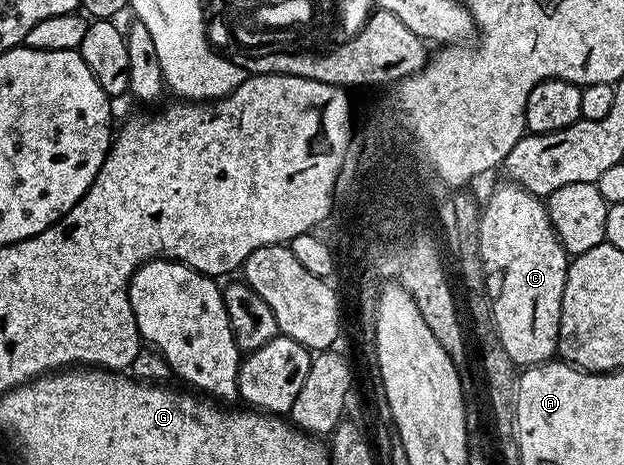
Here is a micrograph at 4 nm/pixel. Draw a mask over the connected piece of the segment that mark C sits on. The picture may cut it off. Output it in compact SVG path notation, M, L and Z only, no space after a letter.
M505 182L490 197L486 204L481 205L481 216L479 218L479 250L482 255L483 266L486 271L486 291L489 293L489 299L492 301L492 328L498 331L496 340L502 348L508 352L509 358L517 366L529 366L531 364L547 363L558 352L558 331L562 321L562 295L566 285L566 266L568 263L568 253L564 245L559 242L556 230L550 221L550 215L546 209L545 203L539 197L533 196L528 190L524 190L513 182Z

